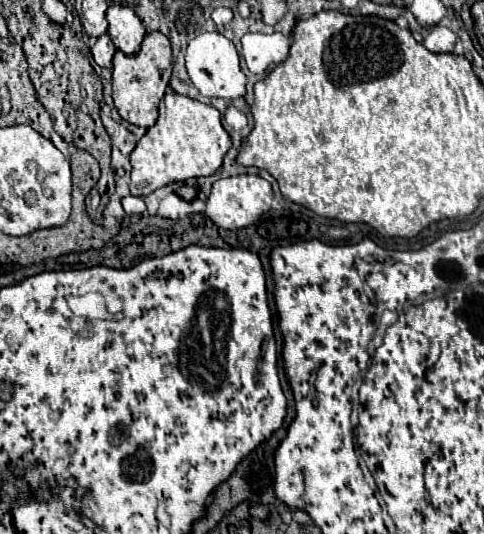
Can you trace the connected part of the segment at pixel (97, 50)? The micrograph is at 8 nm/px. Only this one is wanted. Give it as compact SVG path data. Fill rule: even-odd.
M108 34L96 38L94 44L90 46L90 50L92 50L92 56L94 56L94 60L96 60L98 66L104 66L108 70L112 68L112 56L116 52L116 46L112 44L112 40L110 40Z

